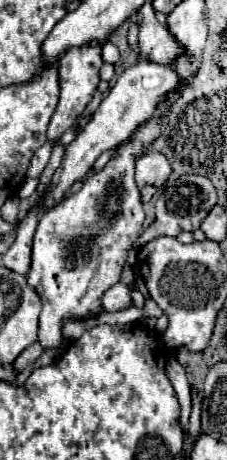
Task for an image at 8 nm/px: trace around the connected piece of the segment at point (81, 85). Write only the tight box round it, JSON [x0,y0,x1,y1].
[48,41,104,141]

